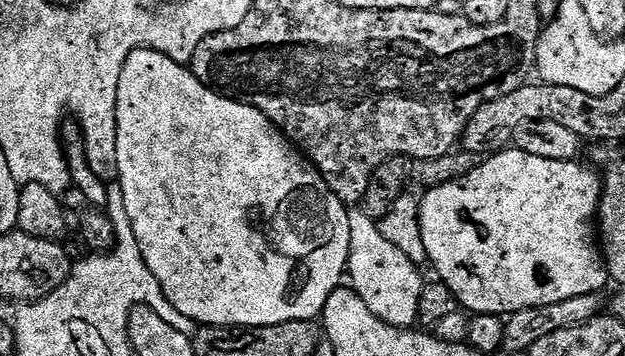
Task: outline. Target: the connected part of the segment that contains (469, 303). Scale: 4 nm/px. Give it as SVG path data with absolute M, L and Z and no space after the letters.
M518 149L496 151L465 177L430 188L422 196L419 220L427 263L435 266L438 282L449 285L460 308L476 315L510 317L521 309L557 305L557 301L604 290L609 276L597 242L601 179L590 166L581 164L545 161Z

